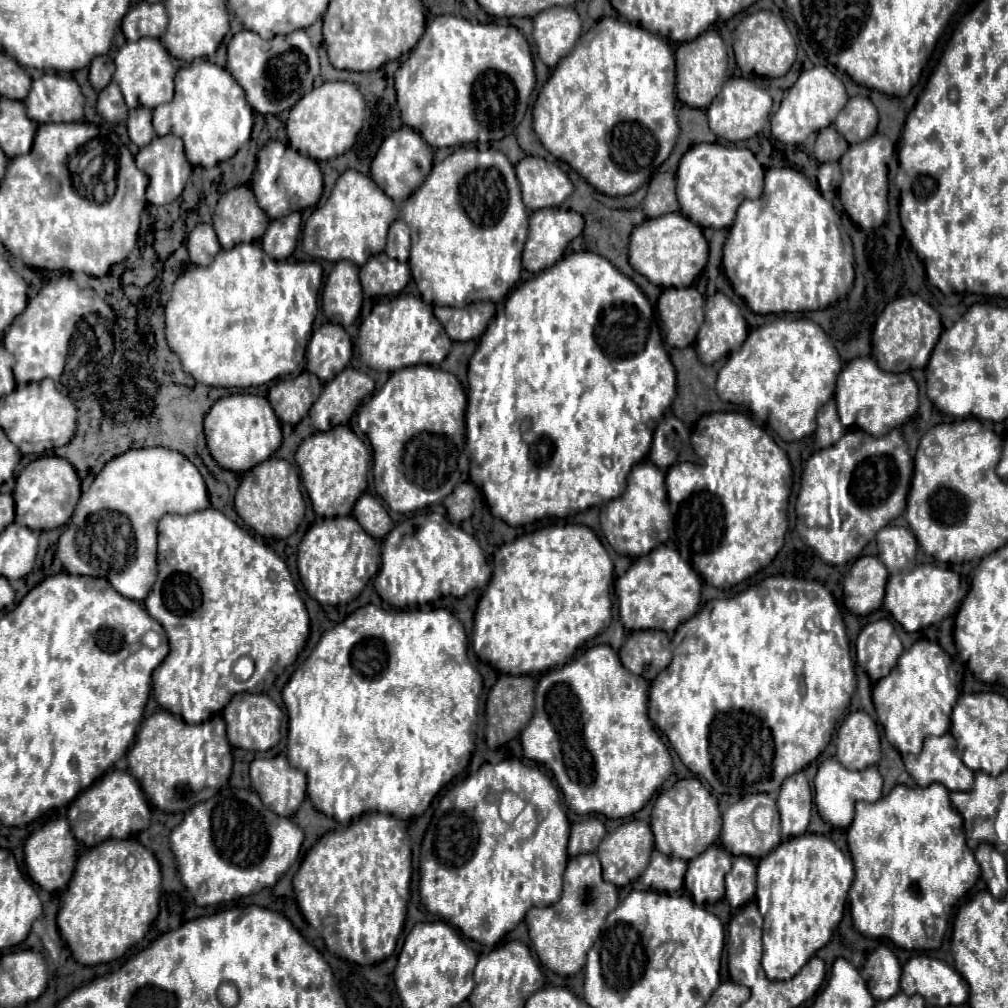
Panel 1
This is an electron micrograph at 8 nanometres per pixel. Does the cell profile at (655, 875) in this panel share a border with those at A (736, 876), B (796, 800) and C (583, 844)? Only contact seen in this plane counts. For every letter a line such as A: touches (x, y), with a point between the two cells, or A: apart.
A: apart
B: apart
C: apart

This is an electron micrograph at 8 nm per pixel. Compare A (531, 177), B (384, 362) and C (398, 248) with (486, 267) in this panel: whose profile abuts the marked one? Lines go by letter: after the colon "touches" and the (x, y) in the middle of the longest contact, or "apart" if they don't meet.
A: touches (517, 178)
B: touches (426, 301)
C: touches (404, 221)

